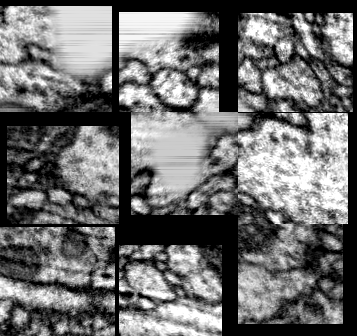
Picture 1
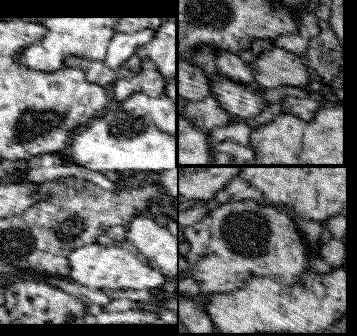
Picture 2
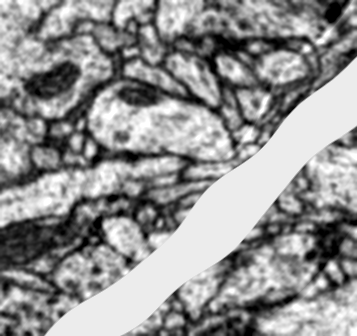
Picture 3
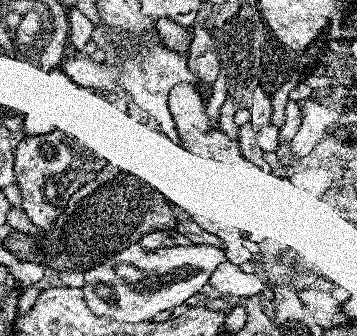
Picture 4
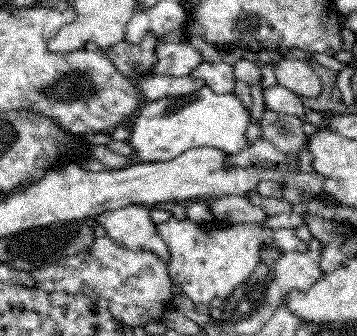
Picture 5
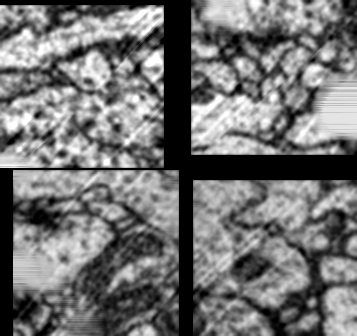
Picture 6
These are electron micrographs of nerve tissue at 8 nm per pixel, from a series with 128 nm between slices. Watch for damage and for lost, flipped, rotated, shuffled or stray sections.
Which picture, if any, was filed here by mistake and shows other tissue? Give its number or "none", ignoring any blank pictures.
4

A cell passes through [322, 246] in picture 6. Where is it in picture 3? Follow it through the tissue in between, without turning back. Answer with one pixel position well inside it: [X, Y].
[112, 42]

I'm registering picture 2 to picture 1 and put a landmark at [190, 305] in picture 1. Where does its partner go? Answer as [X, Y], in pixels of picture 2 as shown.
[198, 286]

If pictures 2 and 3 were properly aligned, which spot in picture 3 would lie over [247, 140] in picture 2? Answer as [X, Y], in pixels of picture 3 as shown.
[249, 141]

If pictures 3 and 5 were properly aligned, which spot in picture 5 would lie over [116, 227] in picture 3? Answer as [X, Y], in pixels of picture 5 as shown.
[131, 223]

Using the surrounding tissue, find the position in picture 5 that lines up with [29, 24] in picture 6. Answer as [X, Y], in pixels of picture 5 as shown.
[48, 181]

